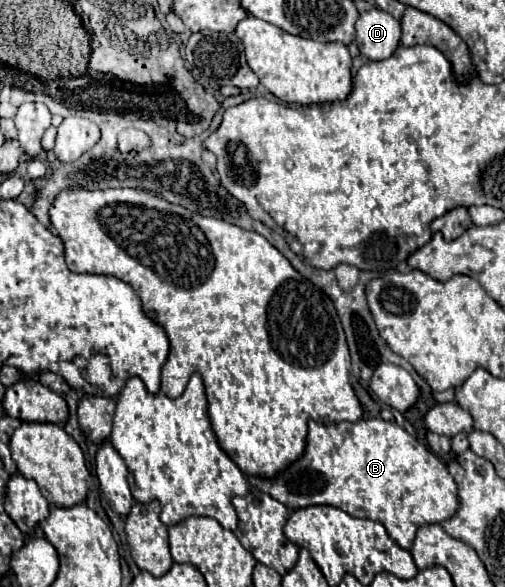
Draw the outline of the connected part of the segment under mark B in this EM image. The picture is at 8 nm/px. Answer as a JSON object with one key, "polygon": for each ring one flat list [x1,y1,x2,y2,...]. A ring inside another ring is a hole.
{"polygon":[[383,418,339,422,331,426,323,426,309,420,305,454,287,470,283,470,277,478,249,478,249,482,259,490,271,494,275,500,279,500,291,510,315,504,329,504,345,510,351,516,377,520,385,526,387,534,405,550,411,548,417,528,421,528,423,524,437,524,449,520,449,516,453,516,453,512,457,512,459,508,457,484,447,472,447,466,439,462,437,456,433,456,421,442,417,442,417,438,407,434,399,424,385,422]]}

